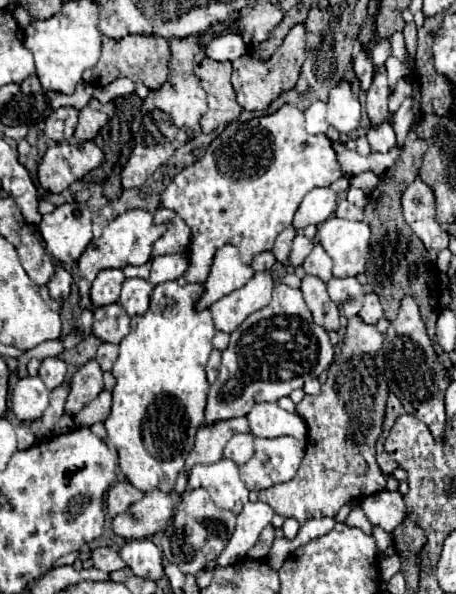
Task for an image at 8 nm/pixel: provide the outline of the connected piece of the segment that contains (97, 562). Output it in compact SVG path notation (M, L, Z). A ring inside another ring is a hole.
M97 548L97 550L93 550L91 560L93 560L95 568L99 568L99 570L103 570L107 574L125 568L125 562L121 560L117 550L113 550L113 548Z

